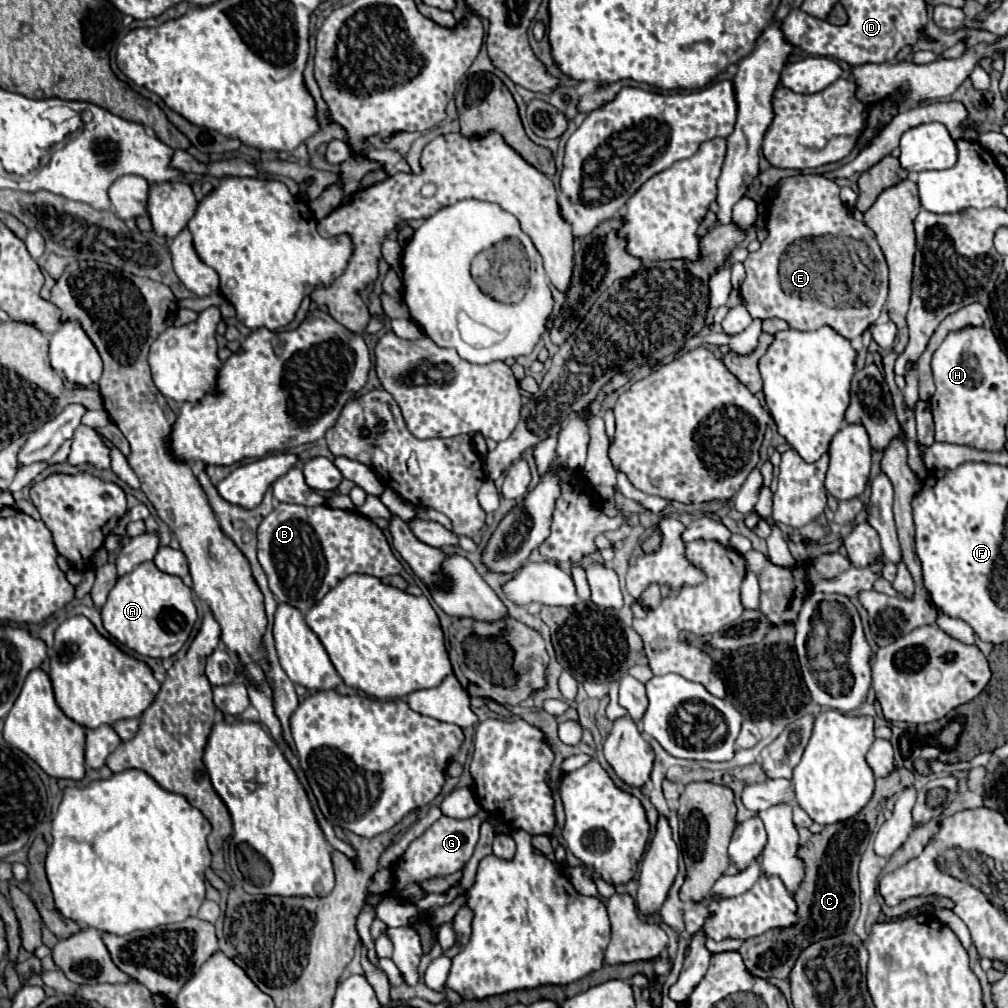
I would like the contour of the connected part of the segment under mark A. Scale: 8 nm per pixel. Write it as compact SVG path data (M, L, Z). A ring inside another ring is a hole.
M145 562L117 580L101 610L101 618L105 630L137 654L171 658L187 642L197 622L197 610L191 600L191 588L185 586L179 576L163 574L153 562Z

